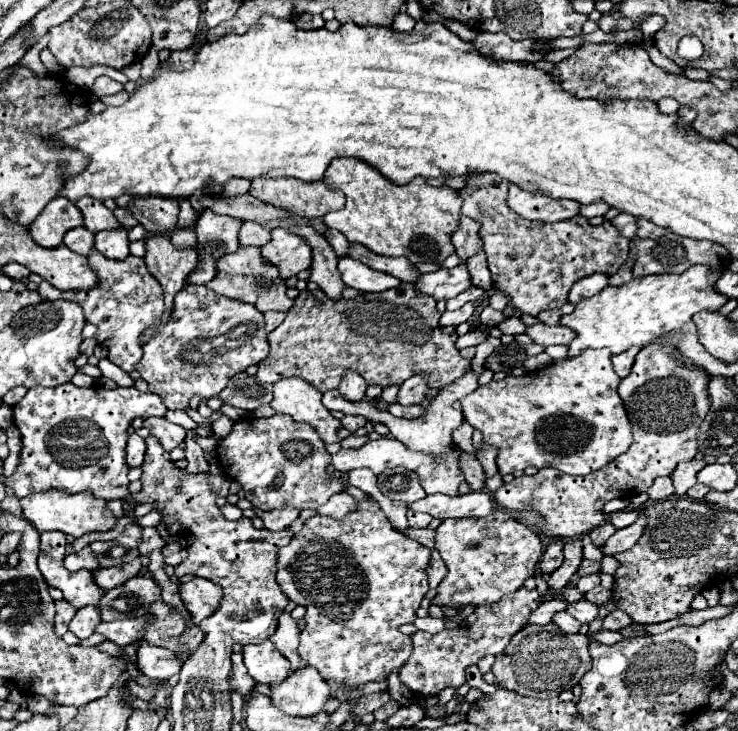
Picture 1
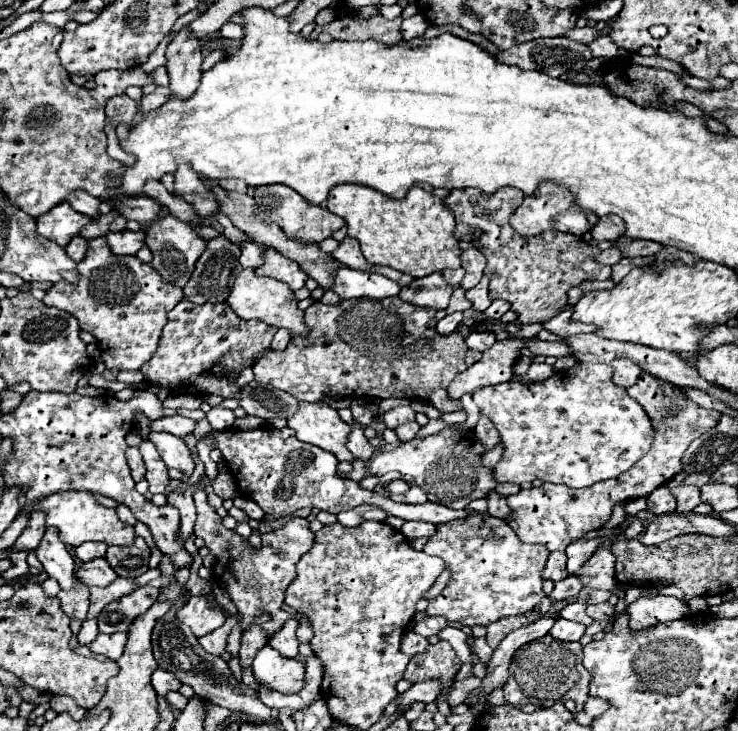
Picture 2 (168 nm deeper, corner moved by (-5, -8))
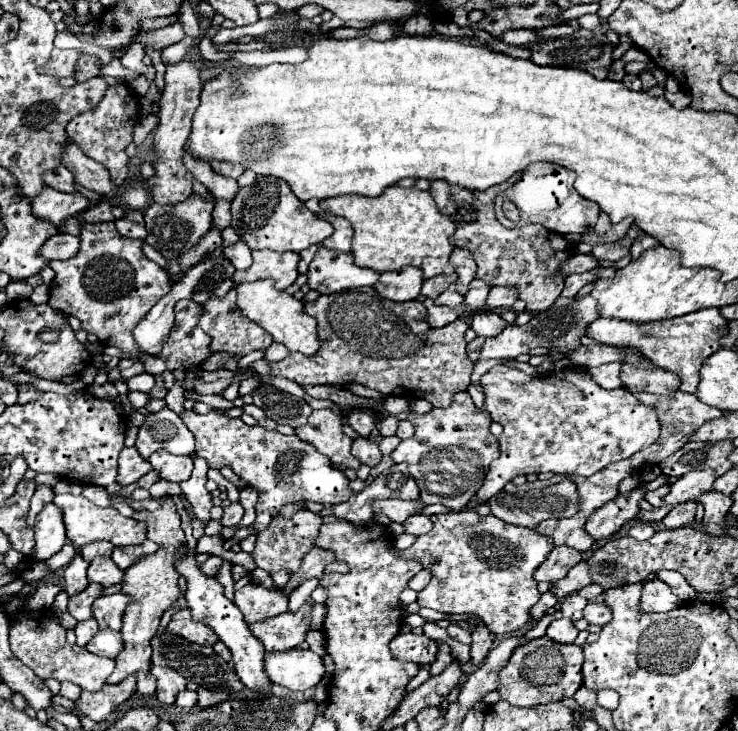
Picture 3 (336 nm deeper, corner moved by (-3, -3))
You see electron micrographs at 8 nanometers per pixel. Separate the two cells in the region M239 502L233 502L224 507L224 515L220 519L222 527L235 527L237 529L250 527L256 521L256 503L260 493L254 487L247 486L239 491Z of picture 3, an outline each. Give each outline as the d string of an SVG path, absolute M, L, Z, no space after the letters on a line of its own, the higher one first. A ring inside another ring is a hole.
M247 486L239 491L239 502L243 506L244 515L236 526L237 529L250 527L256 521L256 503L260 497L260 493L254 487Z
M233 502L228 505L228 507L224 507L224 515L222 515L222 519L220 519L220 525L222 527L235 527L238 525L239 521L242 519L244 515L243 506L240 505L240 502Z

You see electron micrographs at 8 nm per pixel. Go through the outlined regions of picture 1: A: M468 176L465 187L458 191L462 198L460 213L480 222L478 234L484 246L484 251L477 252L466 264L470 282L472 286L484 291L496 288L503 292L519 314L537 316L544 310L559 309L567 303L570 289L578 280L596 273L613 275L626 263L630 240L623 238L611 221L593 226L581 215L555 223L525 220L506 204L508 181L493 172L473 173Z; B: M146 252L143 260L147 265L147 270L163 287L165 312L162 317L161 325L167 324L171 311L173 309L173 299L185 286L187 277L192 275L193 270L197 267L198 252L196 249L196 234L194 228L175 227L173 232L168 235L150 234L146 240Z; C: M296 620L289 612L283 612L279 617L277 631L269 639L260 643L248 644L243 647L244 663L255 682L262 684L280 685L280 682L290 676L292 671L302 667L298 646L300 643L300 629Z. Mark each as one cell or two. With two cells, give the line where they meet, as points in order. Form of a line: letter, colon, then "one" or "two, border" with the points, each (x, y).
A: two, border (484, 251), (490, 279), (494, 287)
B: two, border (168, 235), (168, 238), (177, 245), (191, 245), (195, 247)
C: two, border (267, 639), (289, 662), (289, 667), (292, 670)

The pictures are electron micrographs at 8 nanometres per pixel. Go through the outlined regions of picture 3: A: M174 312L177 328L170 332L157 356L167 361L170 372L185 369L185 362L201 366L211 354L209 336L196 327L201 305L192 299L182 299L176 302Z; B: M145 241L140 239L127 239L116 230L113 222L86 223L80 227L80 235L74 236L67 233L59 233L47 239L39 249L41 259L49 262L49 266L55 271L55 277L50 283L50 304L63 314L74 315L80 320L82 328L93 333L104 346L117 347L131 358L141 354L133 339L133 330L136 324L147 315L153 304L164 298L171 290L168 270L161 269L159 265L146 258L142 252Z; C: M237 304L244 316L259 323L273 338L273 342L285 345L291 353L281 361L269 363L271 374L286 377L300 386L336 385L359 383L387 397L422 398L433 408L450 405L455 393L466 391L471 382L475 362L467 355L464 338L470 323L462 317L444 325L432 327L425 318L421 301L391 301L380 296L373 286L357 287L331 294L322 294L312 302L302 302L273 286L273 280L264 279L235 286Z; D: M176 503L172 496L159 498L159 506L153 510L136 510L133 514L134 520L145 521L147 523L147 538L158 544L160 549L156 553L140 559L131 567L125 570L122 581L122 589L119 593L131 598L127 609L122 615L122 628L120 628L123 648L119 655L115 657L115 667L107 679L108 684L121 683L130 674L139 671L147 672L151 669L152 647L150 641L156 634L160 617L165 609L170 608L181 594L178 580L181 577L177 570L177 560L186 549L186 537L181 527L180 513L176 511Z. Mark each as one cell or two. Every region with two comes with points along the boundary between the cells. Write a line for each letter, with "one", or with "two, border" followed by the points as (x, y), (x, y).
A: one
B: two, border (79, 236), (79, 246), (70, 258), (63, 260), (54, 259), (49, 262)
C: two, border (304, 302), (303, 308), (316, 319), (320, 346), (312, 356), (297, 351), (291, 352)
D: one

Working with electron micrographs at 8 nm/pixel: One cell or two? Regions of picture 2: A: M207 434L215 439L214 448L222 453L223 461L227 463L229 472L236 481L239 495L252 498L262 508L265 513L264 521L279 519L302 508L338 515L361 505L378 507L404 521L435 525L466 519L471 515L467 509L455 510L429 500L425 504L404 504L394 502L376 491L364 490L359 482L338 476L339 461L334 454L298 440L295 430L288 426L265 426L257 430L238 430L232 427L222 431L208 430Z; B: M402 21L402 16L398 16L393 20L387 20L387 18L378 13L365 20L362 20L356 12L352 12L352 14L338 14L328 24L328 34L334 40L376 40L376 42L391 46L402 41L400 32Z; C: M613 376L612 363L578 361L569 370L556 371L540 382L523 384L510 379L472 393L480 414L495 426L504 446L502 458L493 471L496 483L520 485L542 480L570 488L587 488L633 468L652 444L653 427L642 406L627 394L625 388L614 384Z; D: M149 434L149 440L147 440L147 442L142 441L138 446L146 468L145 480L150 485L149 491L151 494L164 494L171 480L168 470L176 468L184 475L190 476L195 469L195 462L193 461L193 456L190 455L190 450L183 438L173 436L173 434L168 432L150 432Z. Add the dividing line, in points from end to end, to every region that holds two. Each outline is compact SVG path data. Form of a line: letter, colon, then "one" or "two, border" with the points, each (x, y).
A: one
B: one
C: one
D: two, border (149, 440), (154, 444), (161, 460), (169, 468)

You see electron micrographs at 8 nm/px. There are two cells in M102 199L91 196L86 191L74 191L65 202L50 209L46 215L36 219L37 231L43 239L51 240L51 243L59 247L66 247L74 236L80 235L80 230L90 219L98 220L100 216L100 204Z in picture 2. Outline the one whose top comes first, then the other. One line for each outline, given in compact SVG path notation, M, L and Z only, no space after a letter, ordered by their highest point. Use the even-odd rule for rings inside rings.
M74 191L73 195L65 200L75 212L80 212L80 214L86 215L88 219L92 220L98 220L103 215L98 210L101 201L101 198L95 198L86 191Z
M68 202L58 204L46 215L36 219L39 236L51 240L51 243L56 243L59 247L66 247L90 221L88 216L75 212Z

